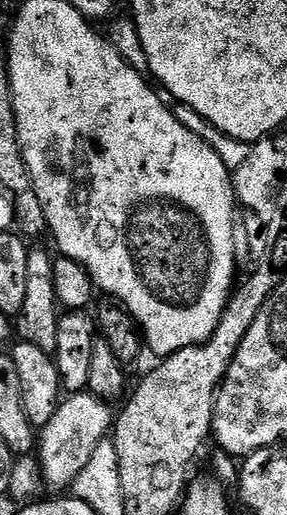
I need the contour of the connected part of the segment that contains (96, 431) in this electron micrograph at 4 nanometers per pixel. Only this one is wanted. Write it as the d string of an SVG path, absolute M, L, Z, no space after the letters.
M80 392L63 400L55 408L54 415L45 424L38 435L36 456L40 461L40 477L52 489L69 490L92 459L99 444L109 434L114 423L114 415L109 407L95 395Z

